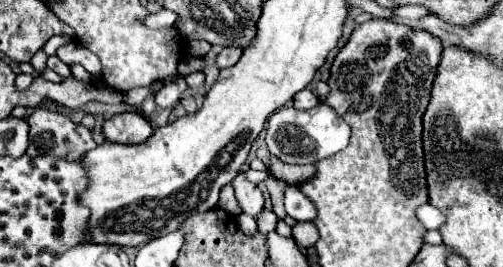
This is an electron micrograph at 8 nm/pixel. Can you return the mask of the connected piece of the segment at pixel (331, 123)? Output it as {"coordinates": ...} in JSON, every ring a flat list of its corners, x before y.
{"coordinates":[[319,104,313,110,295,110,293,106,283,106,267,120,265,142,269,152,287,164,315,164,321,158,329,158,341,152,349,144,349,126,339,114,327,106]]}

